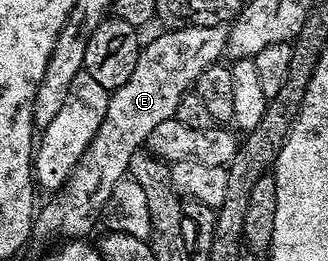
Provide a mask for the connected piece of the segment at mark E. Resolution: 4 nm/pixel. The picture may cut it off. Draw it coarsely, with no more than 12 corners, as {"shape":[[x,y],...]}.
{"shape":[[228,25],[162,29],[110,93],[95,140],[36,211],[85,240],[107,196],[207,68]]}

